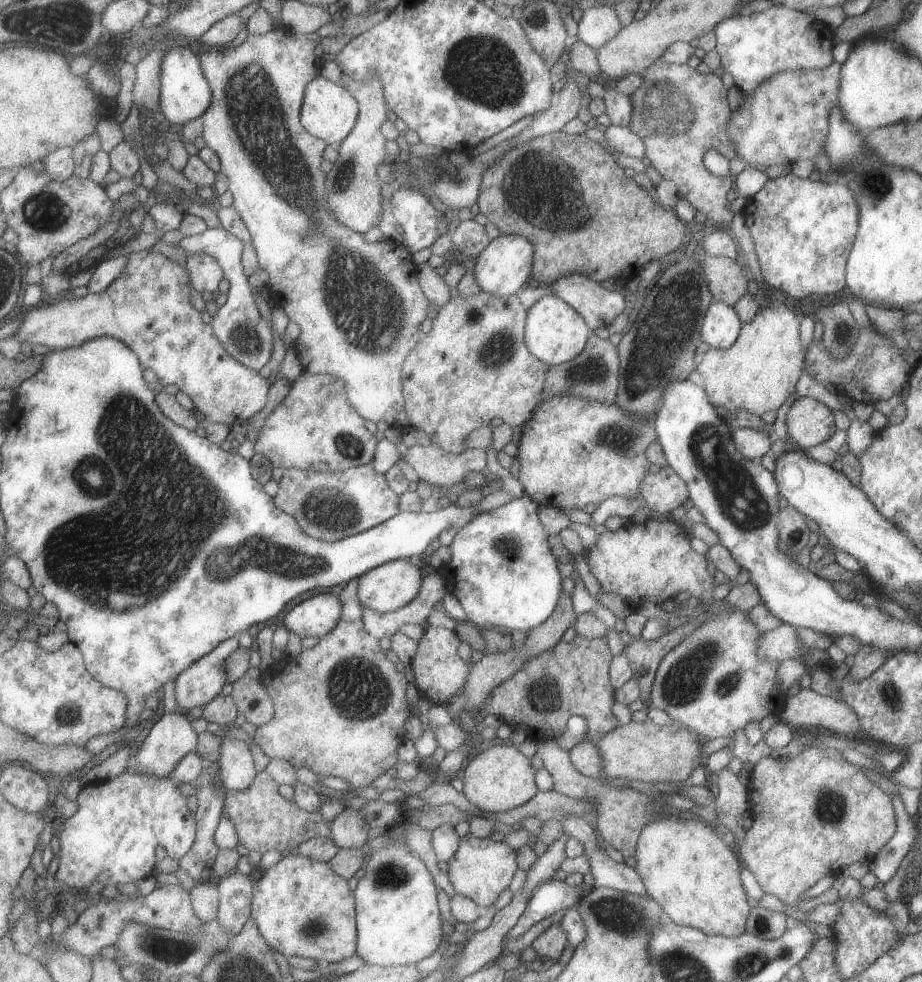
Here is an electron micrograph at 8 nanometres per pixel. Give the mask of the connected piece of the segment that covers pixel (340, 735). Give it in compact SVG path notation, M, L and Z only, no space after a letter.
M353 579L340 592L344 611L333 632L321 638L312 649L303 649L283 664L274 662L273 668L261 671L261 680L273 697L276 713L271 722L258 727L253 737L253 742L272 760L285 759L295 768L310 769L320 778L337 776L352 787L351 794L355 788L371 786L381 774L395 768L399 762L399 746L407 736L405 722L413 715L408 698L409 680L387 658L379 639L366 629L358 588L359 579Z

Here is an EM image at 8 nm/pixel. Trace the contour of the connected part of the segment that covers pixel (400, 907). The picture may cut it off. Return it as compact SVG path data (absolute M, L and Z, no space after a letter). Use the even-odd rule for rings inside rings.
M407 845L373 850L356 894L358 956L369 965L413 965L442 948L443 922L437 904L438 884L423 859Z

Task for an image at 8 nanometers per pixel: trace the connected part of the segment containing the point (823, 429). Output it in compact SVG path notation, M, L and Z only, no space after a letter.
M797 397L785 421L789 441L800 449L825 442L837 430L832 410L811 397Z

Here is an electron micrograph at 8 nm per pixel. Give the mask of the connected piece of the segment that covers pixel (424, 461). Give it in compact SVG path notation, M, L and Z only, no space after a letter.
M437 444L413 445L402 460L410 464L420 480L432 484L438 492L465 482L469 472L483 472L488 468L486 449L467 448L463 453L455 454Z

